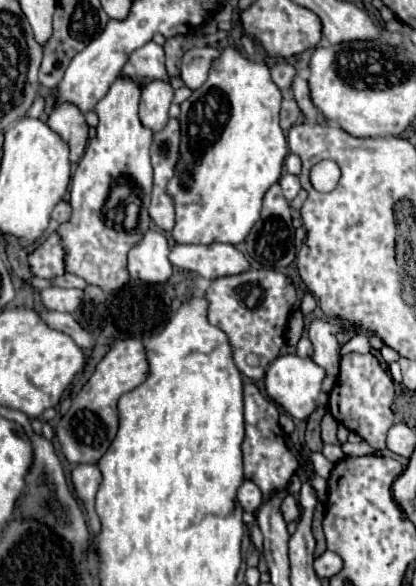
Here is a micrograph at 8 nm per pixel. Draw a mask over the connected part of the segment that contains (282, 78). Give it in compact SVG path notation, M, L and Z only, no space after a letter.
M276 63L276 65L272 67L272 81L274 81L274 83L278 85L278 89L282 89L282 91L286 91L286 89L292 87L294 75L296 75L296 71L294 71L294 67L288 65L288 63Z

